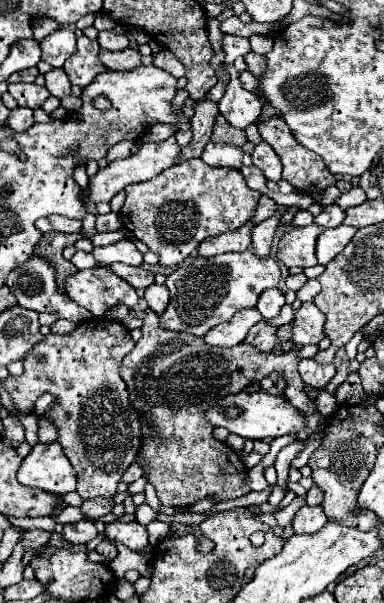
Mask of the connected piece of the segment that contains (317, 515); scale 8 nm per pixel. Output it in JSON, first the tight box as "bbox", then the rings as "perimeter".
{"bbox":[292,506,328,534],"perimeter":[[[302,506],[292,520],[292,528],[294,534],[316,534],[326,526],[326,522],[328,518],[320,506]]]}

